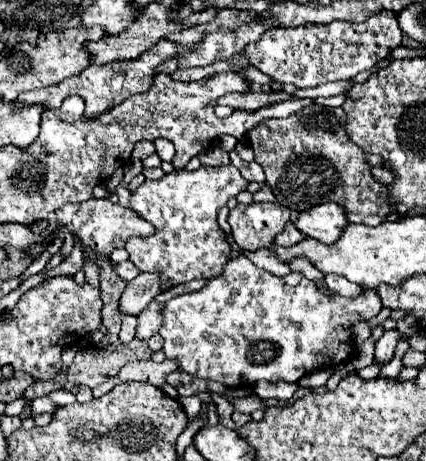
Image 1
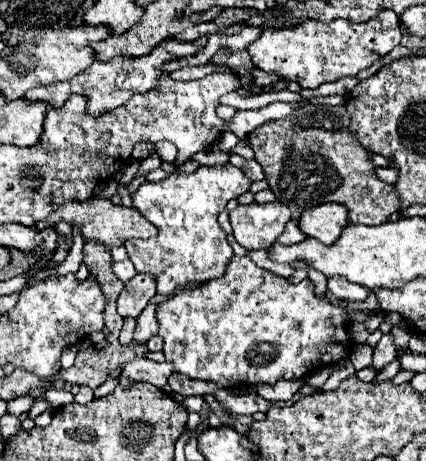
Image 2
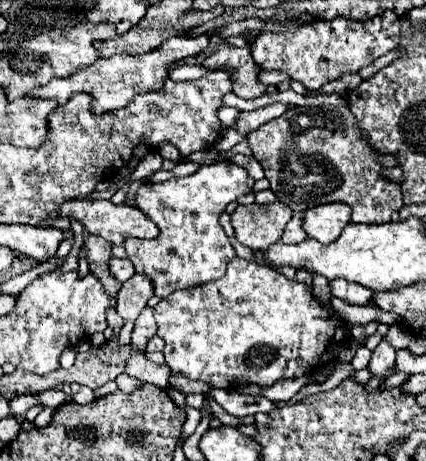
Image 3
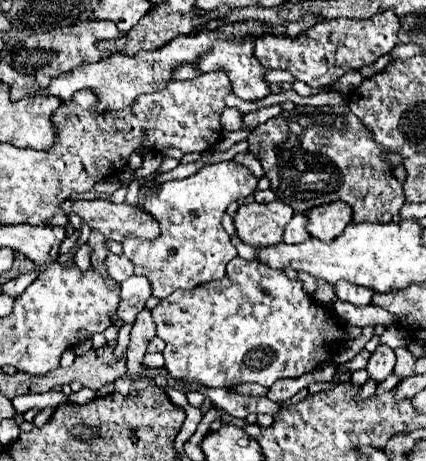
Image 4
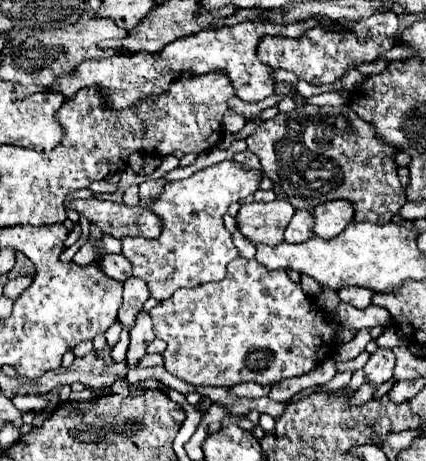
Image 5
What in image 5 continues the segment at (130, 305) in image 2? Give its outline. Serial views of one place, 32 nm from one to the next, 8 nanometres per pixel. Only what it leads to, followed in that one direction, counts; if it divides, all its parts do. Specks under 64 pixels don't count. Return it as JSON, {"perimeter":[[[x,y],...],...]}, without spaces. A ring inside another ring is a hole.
{"perimeter":[[[128,278],[124,282],[124,302],[122,302],[122,308],[120,308],[120,316],[118,316],[118,322],[122,324],[122,328],[126,330],[132,330],[132,324],[134,324],[134,318],[136,314],[142,310],[142,304],[148,300],[148,288],[144,284],[144,280],[138,280],[138,278]]]}

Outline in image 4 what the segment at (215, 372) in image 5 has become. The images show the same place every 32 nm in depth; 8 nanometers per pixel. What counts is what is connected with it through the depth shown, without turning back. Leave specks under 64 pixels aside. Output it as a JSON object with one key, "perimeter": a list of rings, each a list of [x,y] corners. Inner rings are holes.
{"perimeter":[[[244,258],[228,262],[228,270],[222,280],[208,282],[192,290],[172,292],[172,296],[160,300],[160,304],[152,308],[152,318],[158,338],[166,342],[162,352],[166,360],[164,368],[178,380],[222,388],[234,388],[244,382],[272,386],[280,378],[298,378],[312,372],[336,354],[336,344],[340,344],[342,334],[330,310],[318,306],[302,290],[300,282],[290,280],[282,270]]]}

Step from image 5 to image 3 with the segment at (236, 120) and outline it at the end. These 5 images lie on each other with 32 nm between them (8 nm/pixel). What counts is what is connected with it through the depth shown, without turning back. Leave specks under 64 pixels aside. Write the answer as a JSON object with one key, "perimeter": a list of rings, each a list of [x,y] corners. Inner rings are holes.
{"perimeter":[[[224,106],[224,108],[220,108],[220,112],[218,112],[218,118],[220,118],[220,122],[222,122],[222,126],[224,126],[224,128],[236,128],[238,114],[240,114],[240,110]]]}

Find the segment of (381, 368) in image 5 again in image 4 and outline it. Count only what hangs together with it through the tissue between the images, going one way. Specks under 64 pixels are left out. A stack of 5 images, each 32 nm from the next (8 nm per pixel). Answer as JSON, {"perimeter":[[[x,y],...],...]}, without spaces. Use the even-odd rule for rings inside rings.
{"perimeter":[[[378,346],[376,352],[370,356],[370,360],[368,360],[368,364],[366,364],[368,378],[374,380],[374,382],[386,380],[386,378],[392,374],[394,362],[396,362],[394,350],[388,348],[388,346]]]}

